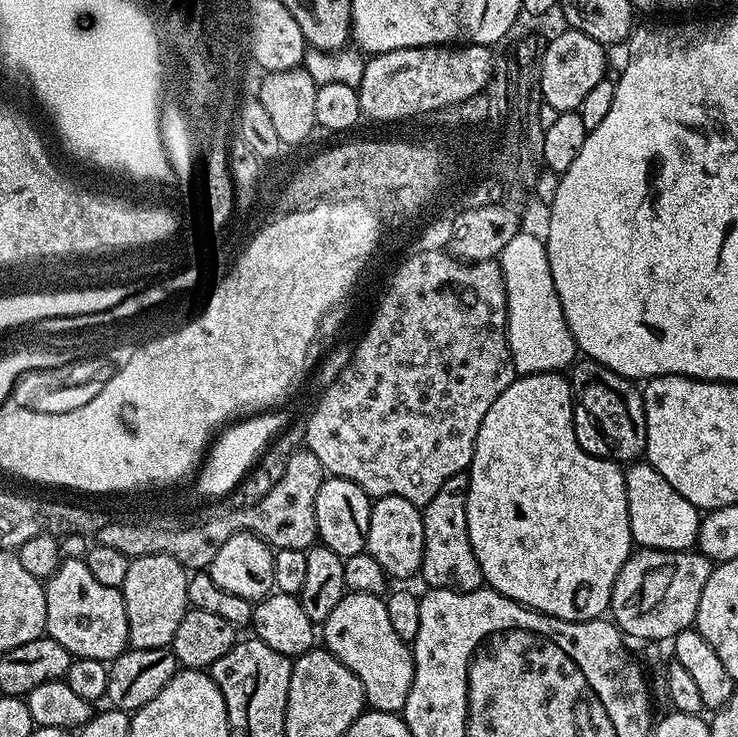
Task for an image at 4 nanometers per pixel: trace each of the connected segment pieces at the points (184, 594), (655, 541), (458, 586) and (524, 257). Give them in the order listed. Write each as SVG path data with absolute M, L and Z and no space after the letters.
M151 552L129 559L122 591L128 623L128 643L131 647L154 650L171 645L174 630L178 630L178 622L182 622L184 613L190 608L189 575L189 569L180 564L178 558L165 552Z
M632 462L627 465L624 481L626 482L626 502L630 514L630 530L633 541L640 548L658 550L689 551L696 544L700 533L701 509L695 508L658 470L647 462Z
M461 474L454 478L446 478L442 482L442 490L430 498L430 502L423 505L424 517L424 557L420 563L419 575L424 576L429 589L449 588L455 592L473 592L475 588L484 584L484 575L478 566L478 558L474 558L474 550L470 546L470 534L466 526L466 498L468 497L468 478Z
M521 230L503 247L498 263L503 270L507 291L508 349L517 375L567 369L575 361L578 349L553 284L545 241L527 230Z

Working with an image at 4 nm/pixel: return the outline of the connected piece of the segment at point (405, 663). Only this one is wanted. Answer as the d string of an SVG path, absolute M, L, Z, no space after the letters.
M345 591L338 606L334 606L324 620L322 644L351 670L358 682L362 682L369 709L403 713L416 663L412 660L409 641L398 638L394 625L386 615L384 600L377 593Z

